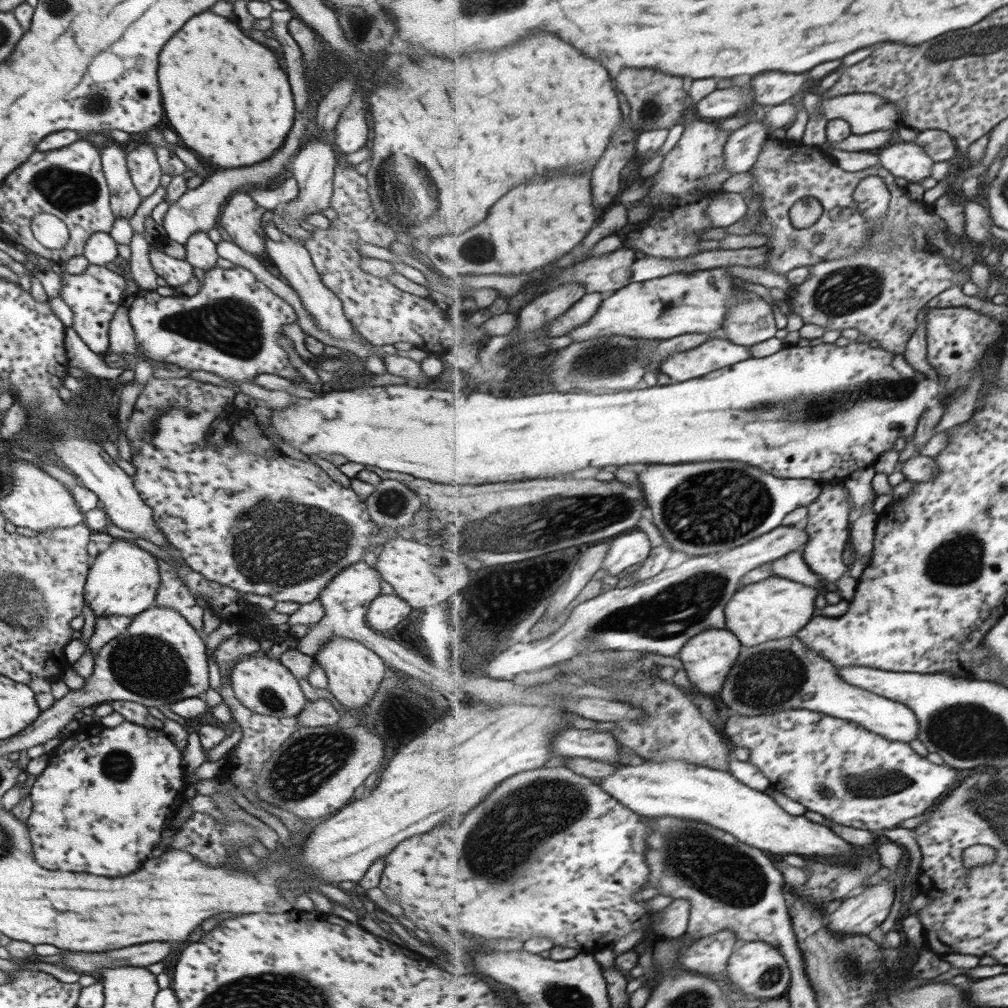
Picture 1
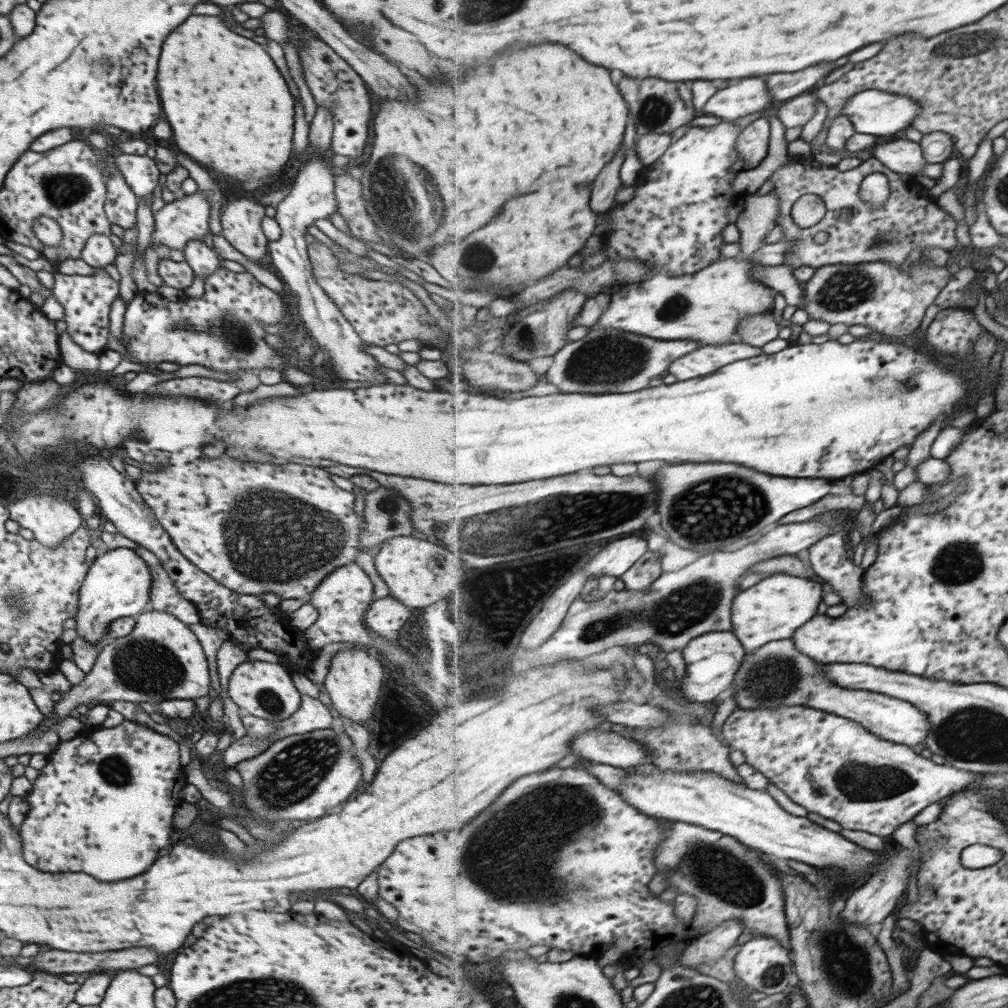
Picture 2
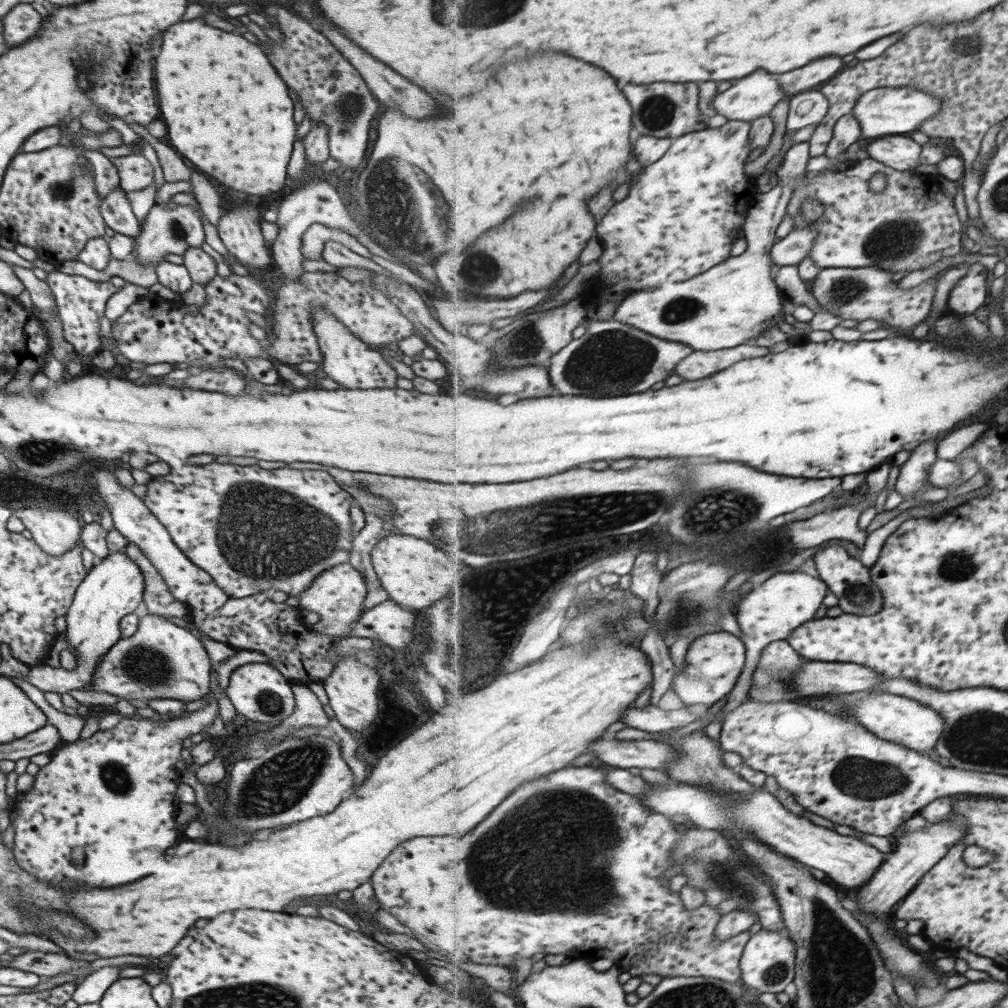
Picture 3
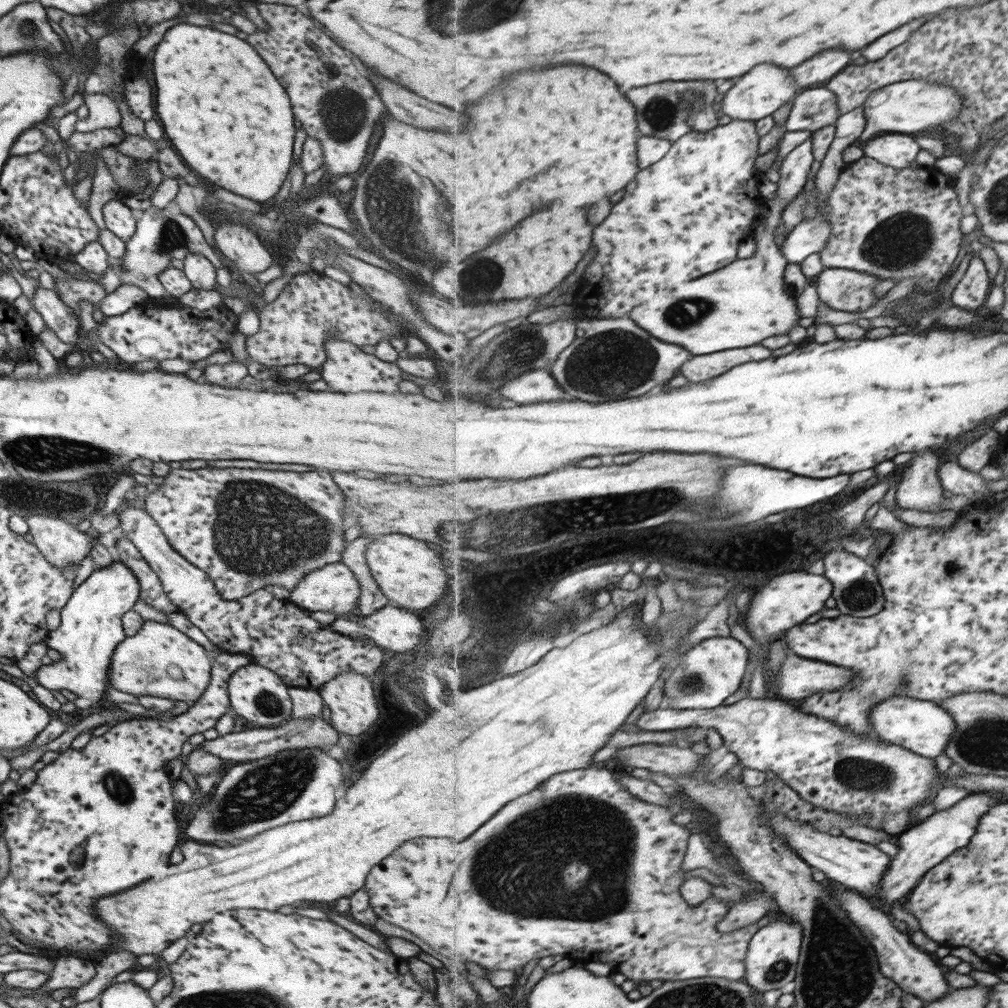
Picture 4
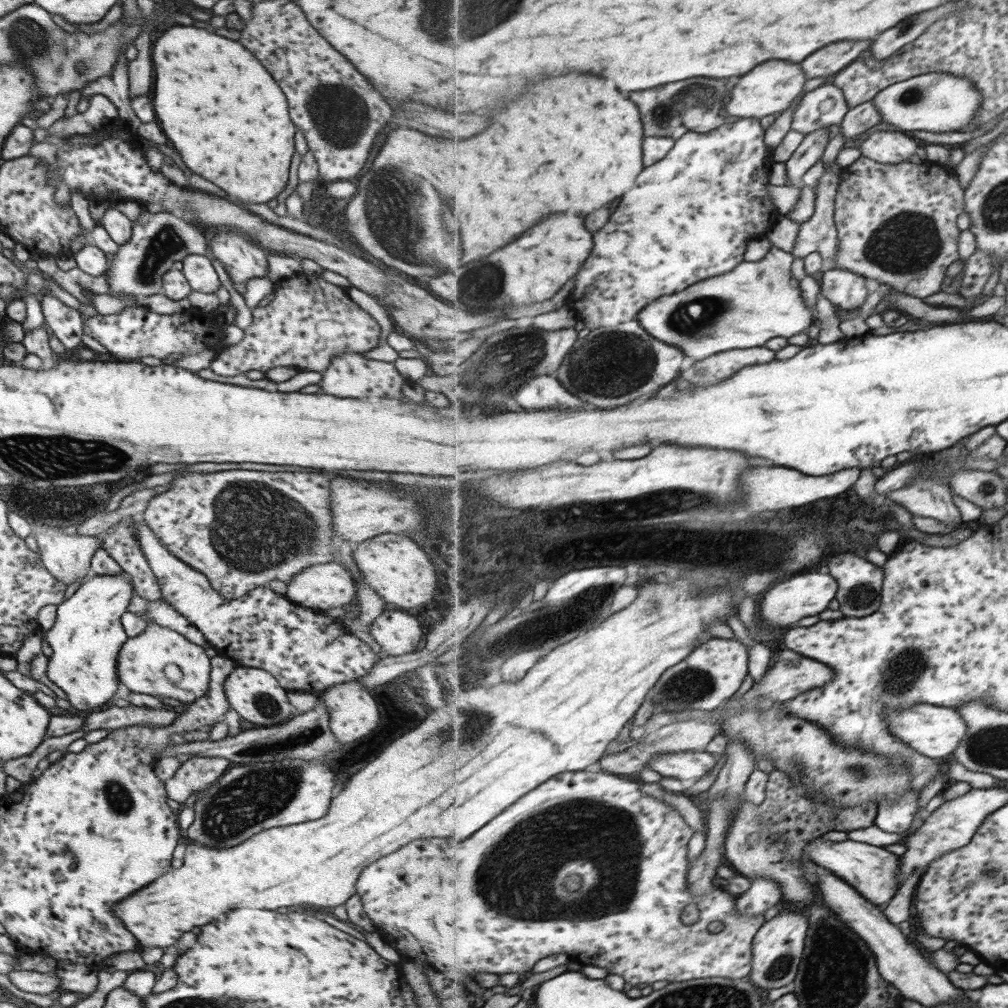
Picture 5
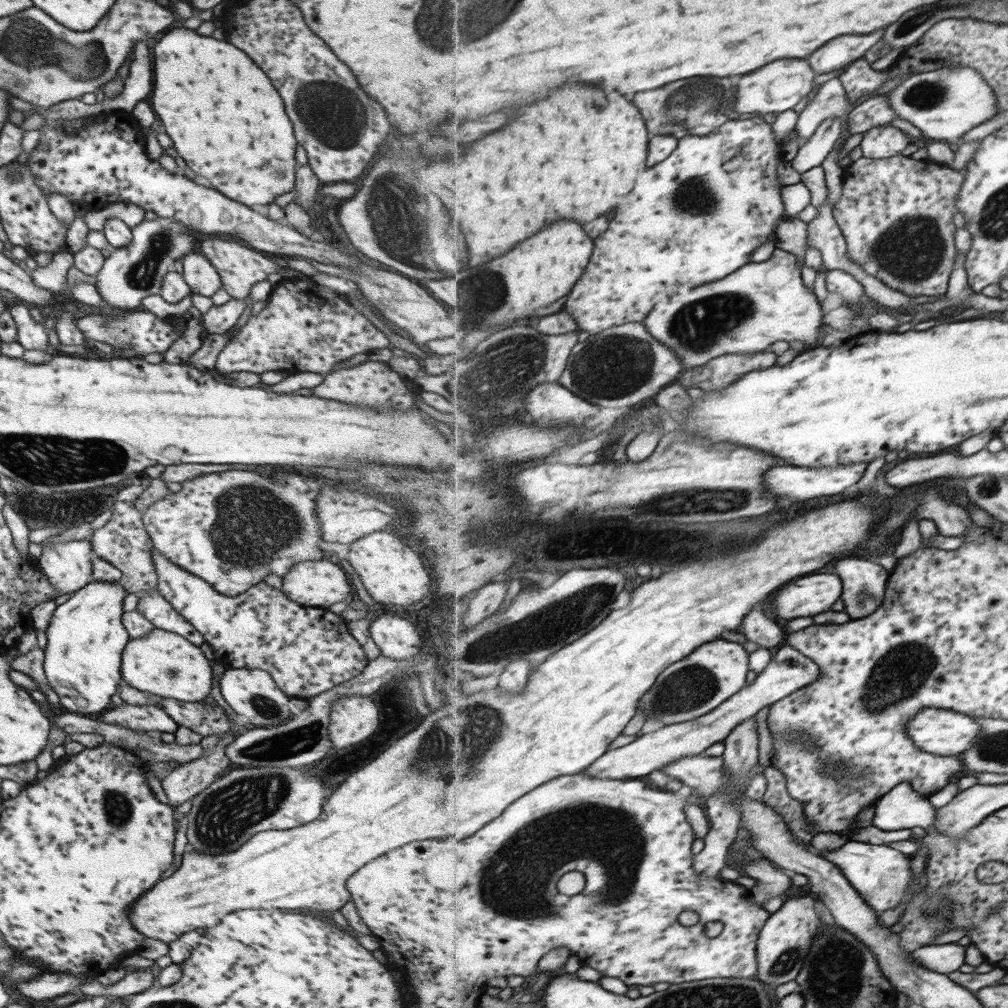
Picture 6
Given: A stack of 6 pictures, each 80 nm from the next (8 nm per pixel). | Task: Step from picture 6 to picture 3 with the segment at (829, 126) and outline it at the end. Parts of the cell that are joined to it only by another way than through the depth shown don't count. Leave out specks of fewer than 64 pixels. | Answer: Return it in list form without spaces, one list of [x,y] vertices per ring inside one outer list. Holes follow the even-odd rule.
[[[807,142],[793,145],[777,172],[776,188],[768,193],[758,192],[758,199],[753,200],[745,216],[745,224],[741,226],[742,237],[748,244],[741,256],[732,256],[687,282],[667,282],[655,290],[635,292],[631,298],[625,298],[618,304],[613,318],[663,340],[685,343],[695,351],[707,352],[750,344],[768,328],[777,327],[781,308],[783,319],[790,305],[775,284],[779,266],[774,264],[770,252],[777,241],[775,232],[788,214],[796,184],[803,180],[809,160],[811,154]]]

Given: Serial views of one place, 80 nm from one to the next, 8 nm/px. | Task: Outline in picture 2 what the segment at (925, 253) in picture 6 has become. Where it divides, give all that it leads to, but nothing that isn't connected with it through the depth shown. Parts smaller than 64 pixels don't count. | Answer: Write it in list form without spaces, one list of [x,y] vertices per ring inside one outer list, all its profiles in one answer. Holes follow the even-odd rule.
[[[813,156],[809,158],[790,158],[769,178],[773,188],[771,191],[778,192],[781,199],[781,216],[778,217],[778,225],[784,230],[784,240],[796,240],[795,248],[786,256],[786,264],[793,270],[800,266],[812,266],[821,268],[830,264],[861,264],[872,263],[875,261],[894,262],[898,265],[907,262],[907,258],[913,254],[913,250],[919,248],[920,254],[933,250],[933,248],[942,248],[943,250],[956,254],[957,252],[957,222],[953,216],[941,210],[937,204],[937,197],[931,198],[927,195],[928,189],[916,183],[897,172],[891,171],[886,165],[883,165],[877,157],[871,156],[869,160],[863,162],[859,168],[841,172],[836,167],[823,168],[813,164]],[[882,173],[890,180],[892,193],[889,203],[881,208],[873,209],[867,202],[863,202],[861,195],[862,182],[871,174]],[[806,194],[818,194],[824,200],[828,209],[827,215],[823,220],[811,228],[801,228],[796,225],[792,217],[792,209],[797,200],[800,200]]]

